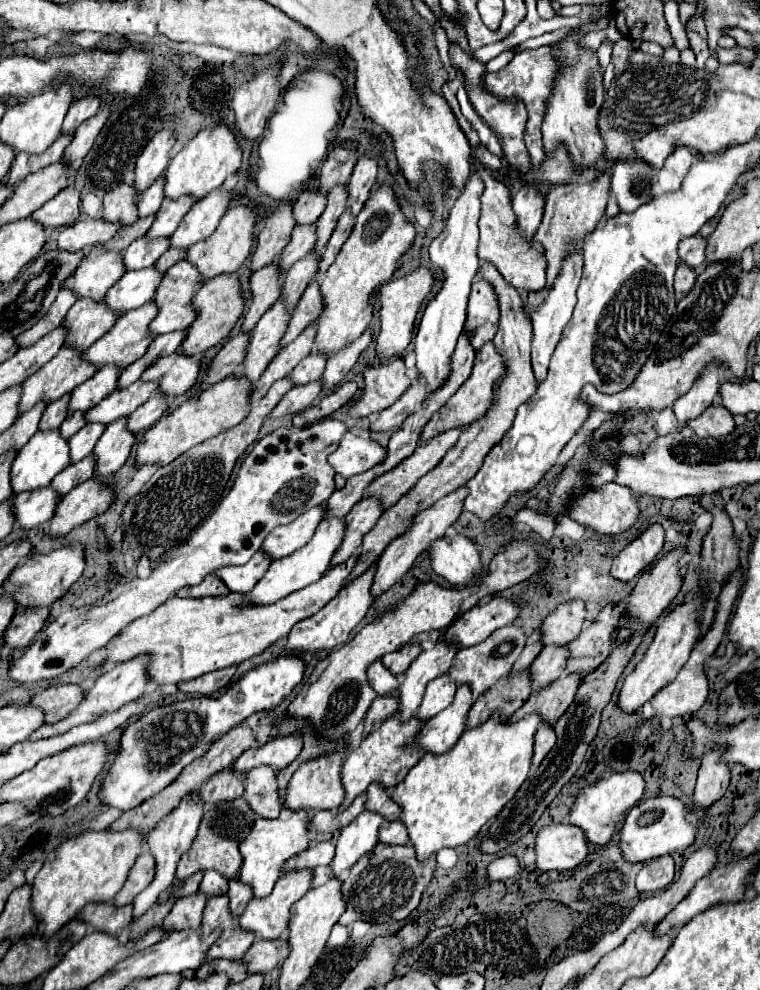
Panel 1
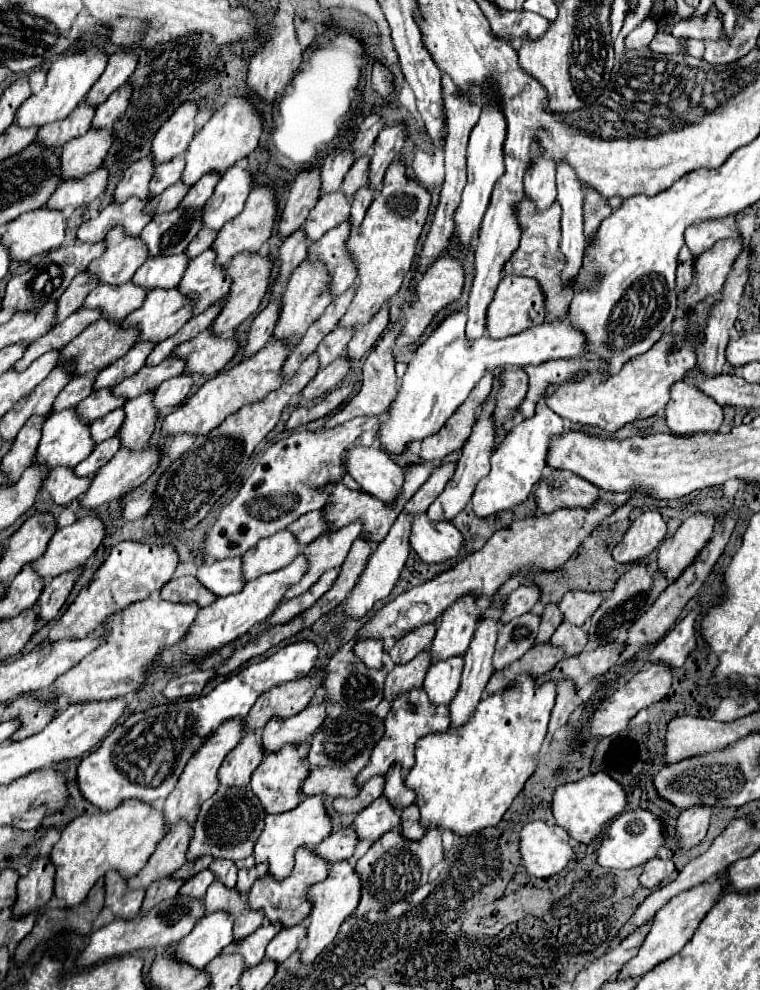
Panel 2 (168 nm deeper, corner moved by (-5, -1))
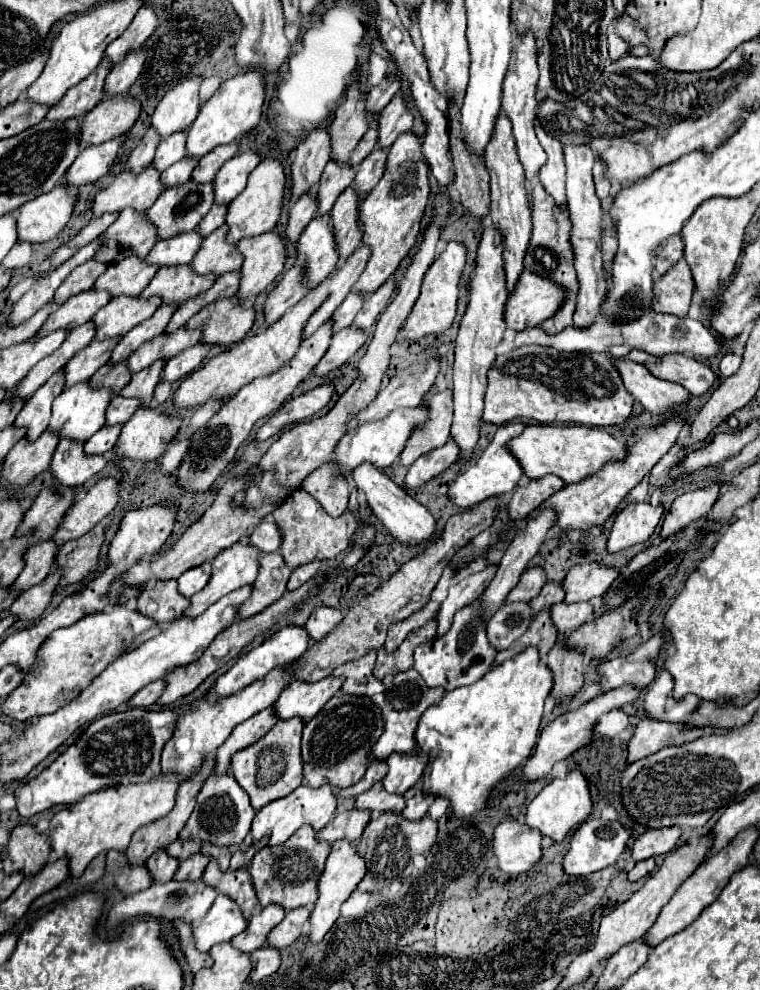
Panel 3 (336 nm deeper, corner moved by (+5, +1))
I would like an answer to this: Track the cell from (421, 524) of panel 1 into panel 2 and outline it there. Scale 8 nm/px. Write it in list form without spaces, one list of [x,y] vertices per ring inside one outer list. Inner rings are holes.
[[[487,399],[487,401],[483,403],[483,411],[481,411],[479,417],[477,417],[477,423],[475,423],[475,427],[473,427],[471,437],[469,437],[469,439],[465,441],[465,445],[463,445],[463,451],[461,451],[461,457],[459,457],[455,475],[453,475],[453,477],[449,479],[449,483],[445,485],[443,493],[441,493],[441,495],[431,503],[431,507],[427,509],[427,517],[429,517],[433,523],[451,521],[453,517],[457,517],[457,515],[471,503],[473,491],[475,491],[475,487],[477,487],[477,481],[483,479],[483,477],[489,473],[489,457],[491,457],[493,439],[495,439],[495,429],[493,429],[491,413],[493,413],[493,401]]]

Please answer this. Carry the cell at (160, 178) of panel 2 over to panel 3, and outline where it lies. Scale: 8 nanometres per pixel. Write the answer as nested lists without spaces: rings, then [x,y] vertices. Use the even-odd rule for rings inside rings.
[[[177,131],[159,143],[155,159],[153,159],[153,165],[159,171],[165,171],[167,167],[171,167],[175,161],[179,161],[185,155],[185,137],[187,137],[185,131]]]

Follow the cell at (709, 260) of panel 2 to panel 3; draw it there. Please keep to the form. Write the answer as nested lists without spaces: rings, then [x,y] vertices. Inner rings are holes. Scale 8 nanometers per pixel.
[[[685,261],[673,265],[659,281],[653,283],[651,309],[655,313],[669,313],[685,317],[693,295],[693,277]]]

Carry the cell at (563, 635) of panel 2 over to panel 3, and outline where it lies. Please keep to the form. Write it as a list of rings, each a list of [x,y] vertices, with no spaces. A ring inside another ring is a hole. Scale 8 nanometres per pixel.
[[[557,603],[551,609],[551,619],[559,633],[571,633],[571,629],[577,629],[583,625],[583,621],[591,621],[593,607],[589,603]]]

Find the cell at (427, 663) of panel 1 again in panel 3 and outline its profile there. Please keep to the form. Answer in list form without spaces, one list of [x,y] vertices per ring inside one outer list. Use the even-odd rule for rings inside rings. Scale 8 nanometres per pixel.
[[[487,565],[483,571],[461,577],[455,585],[449,587],[449,595],[441,603],[441,609],[437,615],[437,623],[439,623],[437,635],[447,633],[457,609],[461,609],[463,605],[469,605],[471,601],[475,601],[475,597],[479,597],[487,589],[491,577],[495,575],[495,569],[497,569],[497,565]]]

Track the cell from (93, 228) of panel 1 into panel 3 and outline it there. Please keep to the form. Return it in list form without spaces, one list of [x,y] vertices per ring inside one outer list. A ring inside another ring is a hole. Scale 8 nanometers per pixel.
[[[155,165],[143,167],[141,173],[131,173],[129,169],[121,171],[113,183],[99,191],[93,203],[93,215],[107,211],[123,211],[125,207],[139,209],[141,213],[151,209],[159,193],[165,189],[161,183],[161,173]]]

